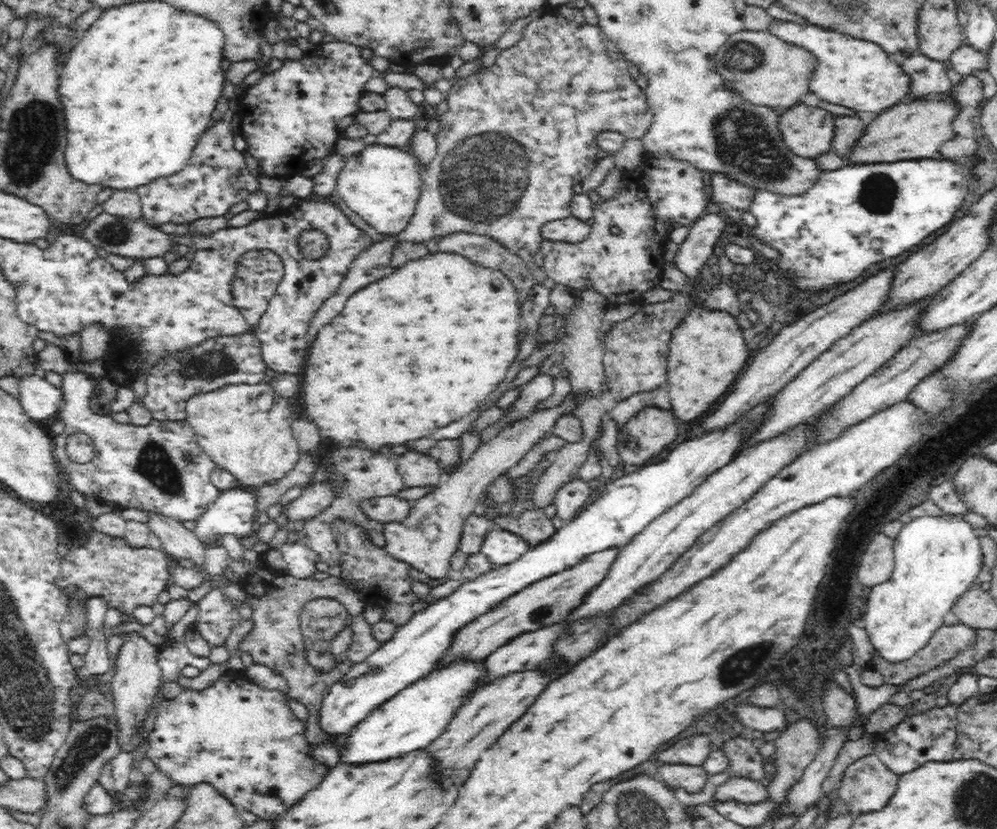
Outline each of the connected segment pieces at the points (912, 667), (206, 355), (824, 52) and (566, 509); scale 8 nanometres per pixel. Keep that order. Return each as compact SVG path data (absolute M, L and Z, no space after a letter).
M958 623L955 625L940 625L934 634L930 637L930 640L926 643L926 646L922 647L916 654L913 654L910 658L900 662L892 662L884 659L878 650L874 649L872 652L872 659L868 666L876 672L882 674L882 678L886 684L892 686L903 685L904 682L910 679L916 678L934 667L940 667L947 660L953 659L960 651L967 649L975 637L975 629L971 629L965 624Z
M246 332L236 337L219 337L189 349L188 353L165 359L146 378L147 394L143 404L159 421L184 421L186 401L202 391L213 391L224 385L266 383L269 367L263 358L260 340L255 332Z
M772 20L767 32L782 42L808 50L816 60L814 72L810 74L808 90L824 102L840 104L854 112L880 114L905 98L910 79L902 72L897 58L886 54L880 46L866 40L858 40L808 23Z
M574 477L562 483L554 493L553 504L556 506L556 518L569 521L578 514L580 508L594 496L588 481Z

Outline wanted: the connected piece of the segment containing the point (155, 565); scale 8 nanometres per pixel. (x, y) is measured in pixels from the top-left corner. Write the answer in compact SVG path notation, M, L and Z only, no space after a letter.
M93 531L84 546L69 549L61 560L57 585L78 586L90 598L103 598L108 608L130 614L138 606L152 607L158 602L160 592L170 584L169 563L170 557L162 548L136 548L123 537L110 538Z

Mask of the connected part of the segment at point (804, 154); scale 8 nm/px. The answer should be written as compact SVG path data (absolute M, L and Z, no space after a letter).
M794 104L786 108L786 112L778 112L778 130L781 134L783 145L804 159L816 159L821 154L831 150L831 140L834 134L834 115L818 106L808 106L808 104Z

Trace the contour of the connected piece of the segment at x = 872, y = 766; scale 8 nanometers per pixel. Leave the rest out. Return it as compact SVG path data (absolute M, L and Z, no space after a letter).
M867 754L844 771L837 792L850 813L874 812L890 802L898 778L878 755Z

